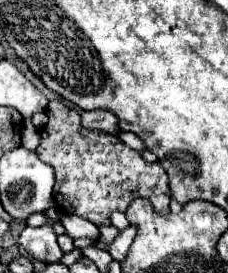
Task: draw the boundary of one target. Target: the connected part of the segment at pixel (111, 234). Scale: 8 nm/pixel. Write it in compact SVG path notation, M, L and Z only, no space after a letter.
M100 226L98 228L100 230L100 244L98 244L98 248L106 248L114 238L116 238L116 234L118 234L118 230L114 228L114 226Z

